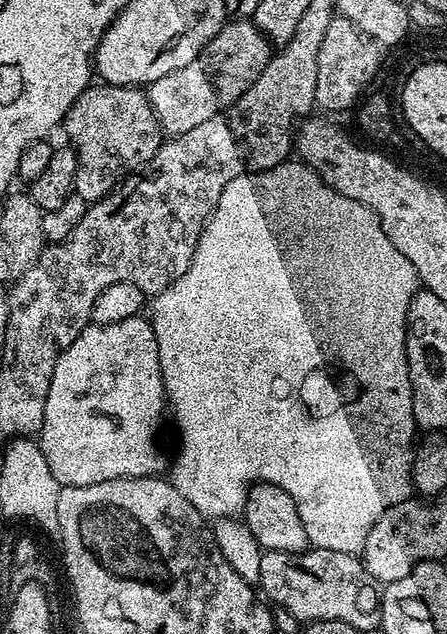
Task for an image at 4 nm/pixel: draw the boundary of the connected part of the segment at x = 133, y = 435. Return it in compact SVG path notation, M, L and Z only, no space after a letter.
M135 315L112 324L92 322L77 337L77 341L61 353L53 369L53 381L49 381L49 397L45 401L43 428L37 432L37 442L60 487L158 476L162 472L159 470L165 467L165 459L163 463L163 455L159 452L159 426L168 407L157 337L151 328L150 318Z

